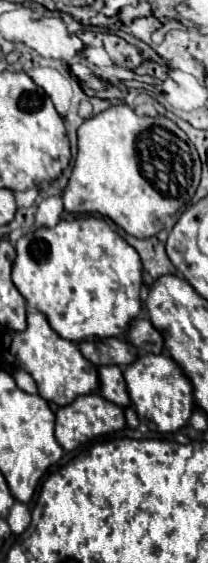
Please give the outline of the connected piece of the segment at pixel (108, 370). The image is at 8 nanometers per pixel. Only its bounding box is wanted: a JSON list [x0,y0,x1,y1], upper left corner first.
[99,365,129,407]

